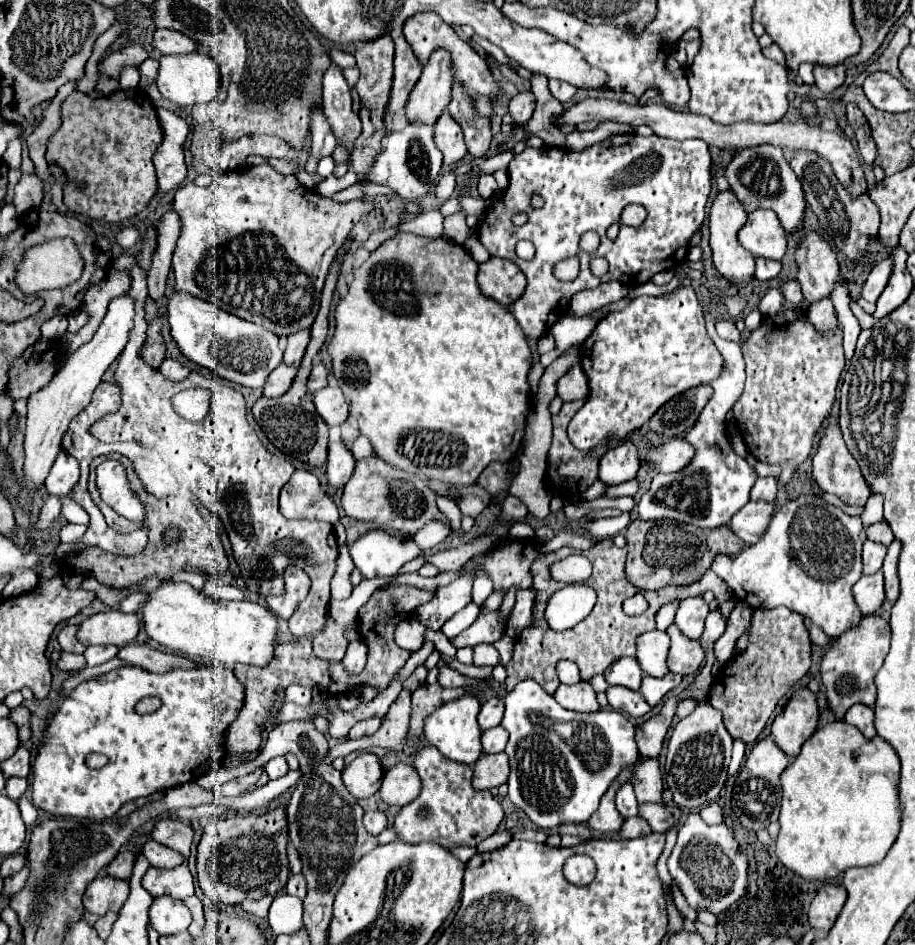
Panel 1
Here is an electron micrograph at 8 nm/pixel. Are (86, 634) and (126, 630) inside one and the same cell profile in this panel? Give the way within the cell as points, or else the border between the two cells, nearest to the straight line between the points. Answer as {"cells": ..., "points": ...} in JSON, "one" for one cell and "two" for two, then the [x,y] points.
{"cells":"one","points":[[109,629]]}

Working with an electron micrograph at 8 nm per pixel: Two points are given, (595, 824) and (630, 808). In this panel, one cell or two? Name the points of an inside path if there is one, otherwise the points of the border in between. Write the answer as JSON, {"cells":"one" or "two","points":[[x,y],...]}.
{"cells":"two","points":[[624,819],[621,816],[621,813],[617,810],[615,796],[617,790],[621,787],[621,784],[624,784],[626,781],[630,781]]}

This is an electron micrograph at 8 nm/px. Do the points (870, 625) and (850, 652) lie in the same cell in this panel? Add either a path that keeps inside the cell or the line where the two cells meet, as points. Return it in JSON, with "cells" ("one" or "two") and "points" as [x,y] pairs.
{"cells":"one","points":[[867,643]]}

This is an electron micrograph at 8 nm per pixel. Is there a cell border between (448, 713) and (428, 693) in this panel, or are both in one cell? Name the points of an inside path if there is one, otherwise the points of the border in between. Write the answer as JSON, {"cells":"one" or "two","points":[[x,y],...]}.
{"cells":"two","points":[[424,742],[423,726],[425,718],[428,718],[429,714],[432,714],[443,704],[456,700],[458,697],[464,696],[469,692]]}

